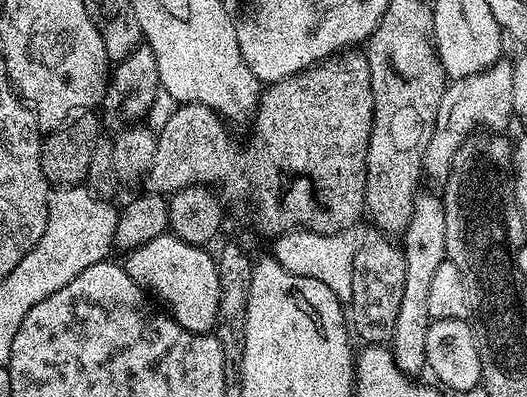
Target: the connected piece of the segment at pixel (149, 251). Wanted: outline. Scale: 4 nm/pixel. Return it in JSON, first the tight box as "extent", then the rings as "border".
{"extent":[123,234,219,332],"border":[[[166,234],[159,238],[151,238],[143,246],[132,249],[123,260],[125,273],[135,281],[147,294],[158,296],[179,326],[192,332],[214,331],[219,310],[219,274],[217,261],[208,256],[205,248],[196,248],[183,242],[178,236]]]}

